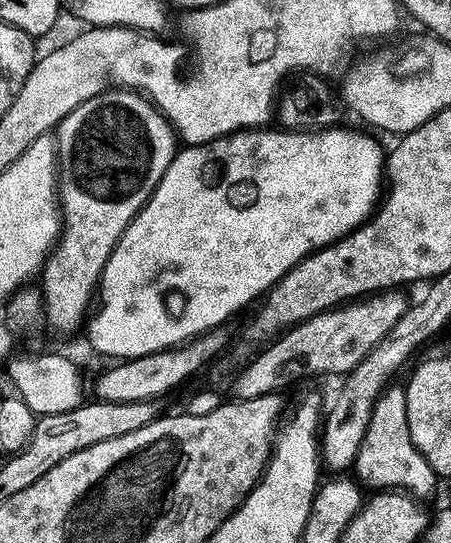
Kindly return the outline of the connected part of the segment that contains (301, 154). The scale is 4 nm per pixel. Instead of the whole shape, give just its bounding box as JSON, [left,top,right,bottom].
[90,128,384,360]

